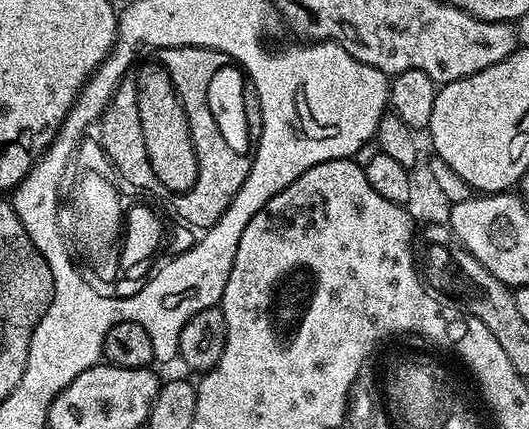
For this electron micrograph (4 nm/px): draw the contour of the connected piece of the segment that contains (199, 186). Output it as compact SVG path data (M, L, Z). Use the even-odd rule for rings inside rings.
M164 47L160 55L161 64L169 70L184 107L198 165L195 187L173 196L174 211L182 219L190 215L192 226L205 229L220 221L251 169L251 156L231 149L225 142L208 105L208 88L214 74L232 60L230 55L210 47Z

